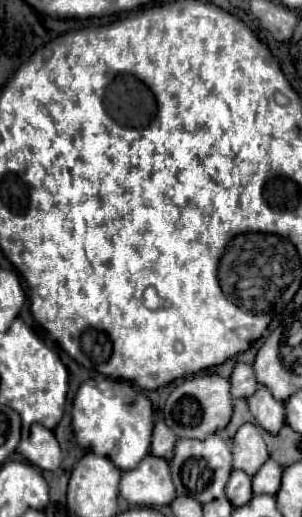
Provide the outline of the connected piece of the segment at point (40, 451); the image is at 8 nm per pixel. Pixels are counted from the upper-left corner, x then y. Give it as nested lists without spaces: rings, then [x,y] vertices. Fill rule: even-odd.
[[[33,424],[27,432],[22,427],[17,452],[41,470],[57,470],[63,460],[55,434],[49,428],[41,428],[41,424]]]

